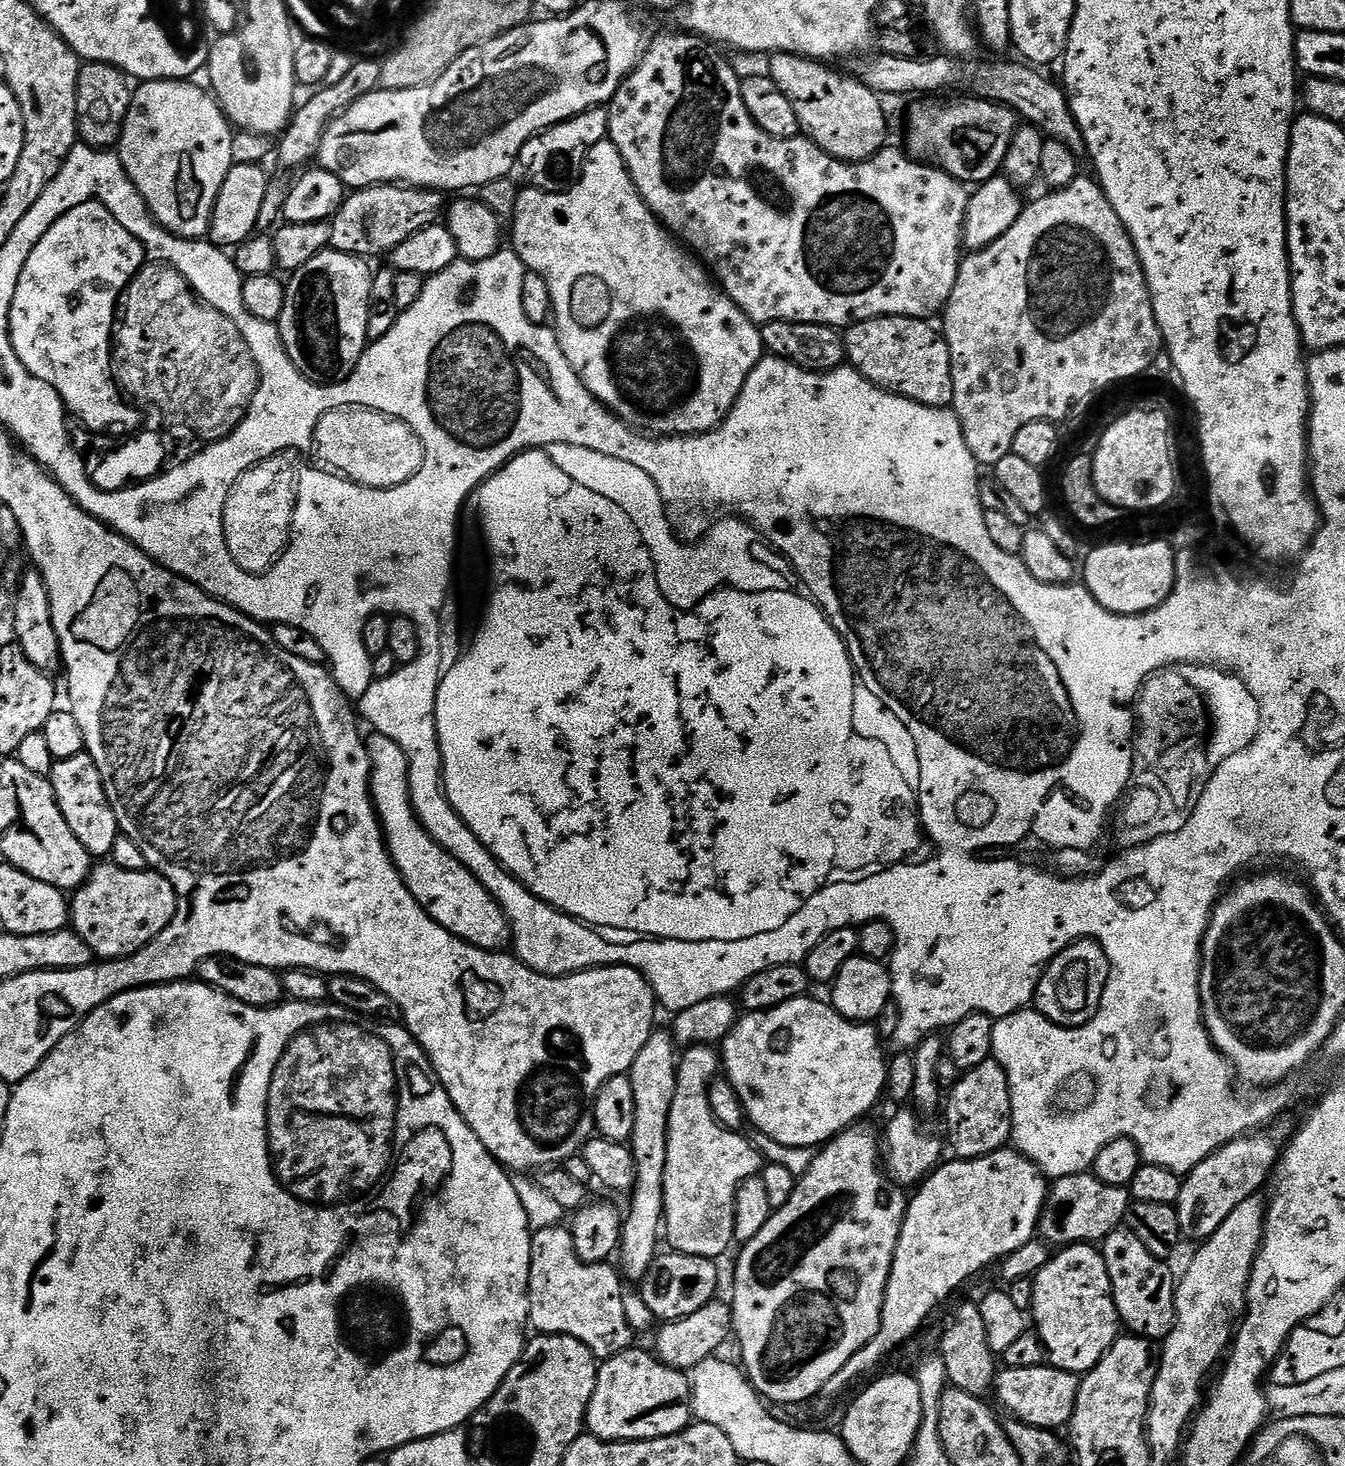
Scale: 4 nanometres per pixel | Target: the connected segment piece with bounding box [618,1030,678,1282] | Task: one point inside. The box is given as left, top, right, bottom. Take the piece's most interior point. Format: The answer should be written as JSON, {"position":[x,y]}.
{"position":[653,1076]}

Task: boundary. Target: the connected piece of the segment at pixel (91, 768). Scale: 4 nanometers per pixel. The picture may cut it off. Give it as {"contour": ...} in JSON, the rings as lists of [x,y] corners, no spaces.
{"contour":[[[85,750],[74,754],[74,758],[55,761],[50,779],[58,810],[62,810],[66,826],[74,830],[74,838],[78,838],[78,842],[82,842],[82,846],[86,846],[86,850],[94,858],[111,857],[114,842],[121,835],[120,824],[110,806],[110,798],[106,794],[102,774],[94,758]]]}

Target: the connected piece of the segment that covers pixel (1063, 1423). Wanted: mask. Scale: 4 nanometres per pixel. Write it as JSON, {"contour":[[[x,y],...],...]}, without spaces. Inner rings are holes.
{"contour":[[[1047,1363],[1042,1366],[1030,1366],[1030,1370],[1014,1370],[1001,1367],[996,1373],[994,1396],[1015,1419],[1023,1424],[1050,1428],[1053,1430],[1067,1429],[1072,1422],[1074,1406],[1078,1402],[1078,1390],[1081,1377],[1074,1372],[1054,1368]]]}

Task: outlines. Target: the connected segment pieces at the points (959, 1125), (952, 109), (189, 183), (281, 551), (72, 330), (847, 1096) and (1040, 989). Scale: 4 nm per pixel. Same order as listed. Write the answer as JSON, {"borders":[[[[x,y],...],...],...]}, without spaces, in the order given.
{"borders":[[[[989,1058],[986,1062],[982,1062],[978,1066],[974,1066],[973,1068],[967,1069],[961,1075],[960,1080],[956,1083],[952,1089],[947,1093],[946,1103],[942,1108],[942,1117],[944,1116],[944,1124],[948,1127],[948,1140],[946,1136],[946,1144],[949,1149],[952,1148],[957,1157],[962,1160],[977,1160],[979,1156],[985,1156],[986,1154],[990,1154],[991,1152],[996,1152],[999,1148],[1005,1147],[1012,1139],[1012,1099],[1010,1098],[1010,1086],[1008,1085],[1008,1079],[1006,1078],[1006,1070],[999,1064],[997,1060],[993,1060]]],[[[964,99],[968,100],[956,100],[953,104],[914,105],[908,116],[907,151],[913,157],[927,158],[965,186],[979,186],[1003,169],[1012,135],[1018,127],[1018,117],[1009,108],[990,100]]],[[[150,80],[141,83],[132,93],[130,110],[120,135],[118,155],[130,182],[134,182],[156,221],[183,240],[203,240],[207,237],[208,227],[212,225],[222,182],[226,182],[226,174],[230,174],[232,169],[234,128],[229,124],[215,95],[207,91],[204,93],[198,85],[192,83],[196,82]]],[[[280,454],[270,460],[266,459],[262,466],[242,478],[242,482],[228,483],[228,492],[224,492],[224,504],[221,504],[222,534],[225,545],[230,550],[230,559],[241,575],[254,580],[268,580],[268,576],[272,576],[272,572],[284,564],[284,556],[292,552],[292,544],[296,544],[296,516],[300,516],[300,502],[294,500],[292,488],[292,468],[288,460],[280,458]]],[[[88,196],[88,200],[80,200],[80,204],[75,204],[73,208],[64,208],[64,212],[60,212],[60,216],[56,216],[56,222],[50,225],[50,230],[46,230],[42,242],[38,242],[38,246],[34,246],[34,250],[22,270],[22,278],[18,278],[18,294],[14,294],[14,306],[10,310],[10,336],[14,350],[18,354],[18,358],[22,358],[22,366],[26,366],[26,370],[30,370],[30,374],[34,374],[34,378],[42,378],[42,382],[50,382],[50,386],[54,386],[54,390],[58,390],[58,394],[63,397],[63,400],[67,400],[70,412],[76,420],[89,425],[90,430],[95,432],[132,434],[140,424],[140,416],[135,412],[137,409],[122,395],[115,378],[111,350],[113,337],[111,335],[92,335],[95,334],[96,328],[109,327],[108,329],[111,329],[117,323],[118,309],[129,282],[145,266],[156,263],[159,263],[156,252],[152,252],[152,248],[148,248],[148,244],[144,244],[144,240],[140,240],[140,236],[136,236],[136,232],[132,232],[132,228],[128,228],[128,224],[124,224],[124,220],[120,220],[120,216],[116,216],[116,212],[112,212],[112,208],[108,208],[108,200],[100,200],[100,196]]],[[[811,995],[799,996],[793,1000],[782,1002],[773,1008],[767,1008],[764,1012],[750,1012],[741,1015],[737,1019],[736,1025],[732,1027],[732,1032],[722,1041],[722,1072],[723,1075],[736,1088],[738,1098],[744,1107],[744,1114],[749,1125],[753,1124],[764,1136],[769,1136],[776,1144],[781,1144],[784,1148],[812,1148],[823,1146],[829,1140],[840,1133],[845,1132],[853,1124],[859,1124],[865,1119],[864,1115],[879,1102],[880,1096],[885,1095],[888,1083],[888,1060],[884,1056],[885,1045],[880,1036],[876,1033],[875,1027],[868,1022],[857,1022],[846,1019],[842,1014],[838,1014],[832,1008],[831,1003],[820,1000],[812,1000]]],[[[1075,940],[1066,950],[1059,952],[1042,974],[1036,987],[1035,1011],[1064,1028],[1080,1028],[1094,1018],[1102,1002],[1108,981],[1108,955],[1096,940]]]]}

